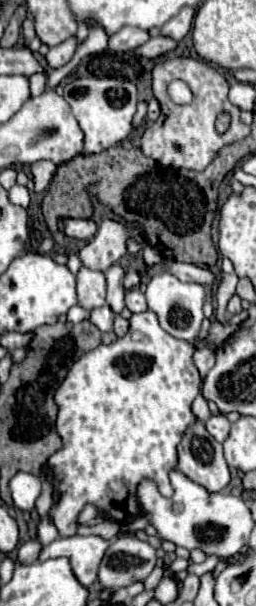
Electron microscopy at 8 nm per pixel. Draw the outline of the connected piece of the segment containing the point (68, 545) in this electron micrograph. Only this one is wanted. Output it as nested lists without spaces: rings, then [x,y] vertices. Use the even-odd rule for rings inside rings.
[[[71,536],[71,538],[57,538],[49,546],[43,548],[39,560],[67,556],[71,560],[73,572],[83,586],[91,586],[97,580],[99,564],[105,556],[109,542],[101,536]]]

